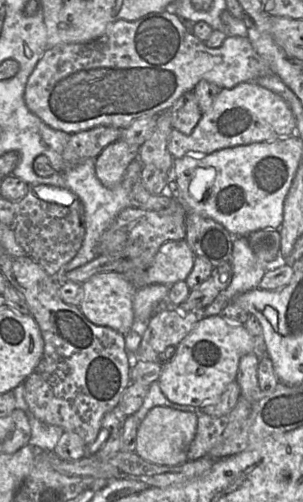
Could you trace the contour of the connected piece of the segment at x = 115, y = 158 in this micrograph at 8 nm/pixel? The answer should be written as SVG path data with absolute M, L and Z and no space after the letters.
M120 139L99 153L95 158L95 173L104 187L112 189L121 182L128 166L138 160L138 149L138 146Z

